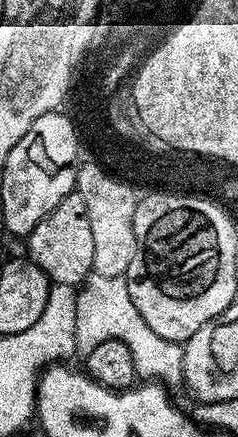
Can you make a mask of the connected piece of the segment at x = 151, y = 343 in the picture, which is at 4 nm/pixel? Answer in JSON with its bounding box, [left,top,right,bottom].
[76,275,183,390]

